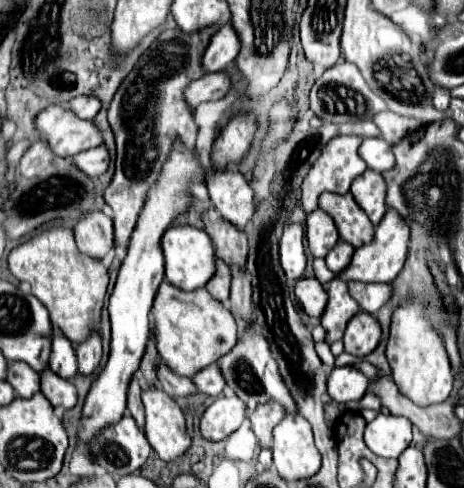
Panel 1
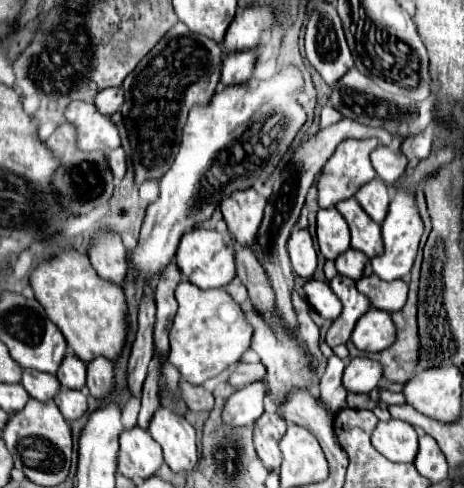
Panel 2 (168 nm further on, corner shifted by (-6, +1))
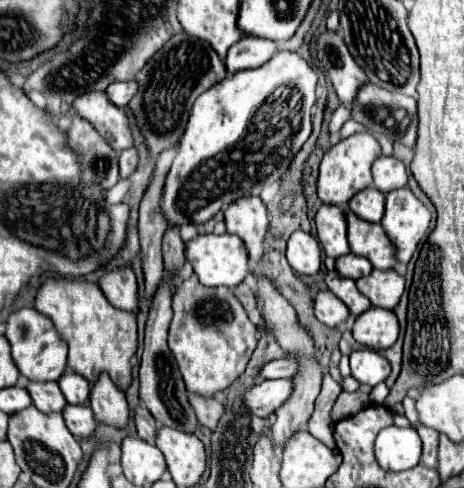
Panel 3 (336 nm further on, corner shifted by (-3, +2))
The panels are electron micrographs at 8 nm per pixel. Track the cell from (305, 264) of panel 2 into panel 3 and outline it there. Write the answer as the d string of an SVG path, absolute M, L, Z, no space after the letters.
M298 230L288 240L286 258L294 272L302 276L314 276L322 264L322 250L312 234Z

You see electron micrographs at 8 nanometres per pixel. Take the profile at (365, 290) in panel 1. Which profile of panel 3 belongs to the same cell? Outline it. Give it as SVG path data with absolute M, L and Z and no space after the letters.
M374 270L356 280L358 290L370 298L372 306L394 310L404 292L404 278L396 270Z

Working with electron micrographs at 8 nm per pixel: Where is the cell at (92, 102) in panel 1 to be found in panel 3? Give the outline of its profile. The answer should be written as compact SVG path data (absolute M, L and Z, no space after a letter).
M112 82L112 84L106 88L106 92L108 92L110 100L112 100L116 106L124 108L124 106L136 96L138 84L136 84L136 82Z

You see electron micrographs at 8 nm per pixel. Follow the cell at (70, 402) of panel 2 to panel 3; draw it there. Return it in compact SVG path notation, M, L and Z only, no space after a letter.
M68 404L64 408L64 420L66 420L66 426L68 430L76 436L76 438L92 438L94 436L94 430L98 426L90 406L72 406Z

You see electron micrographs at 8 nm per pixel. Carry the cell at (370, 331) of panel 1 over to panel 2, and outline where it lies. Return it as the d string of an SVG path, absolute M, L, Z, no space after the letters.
M369 309L355 325L351 341L359 351L377 353L395 341L395 325L387 311Z

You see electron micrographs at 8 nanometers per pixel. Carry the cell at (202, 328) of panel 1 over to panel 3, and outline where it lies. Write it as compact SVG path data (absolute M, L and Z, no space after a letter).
M192 274L176 288L172 308L174 318L170 324L168 346L178 362L186 390L200 396L214 396L216 392L226 390L240 374L244 374L246 364L258 344L256 326L248 320L240 300L224 286L202 286L198 276Z

